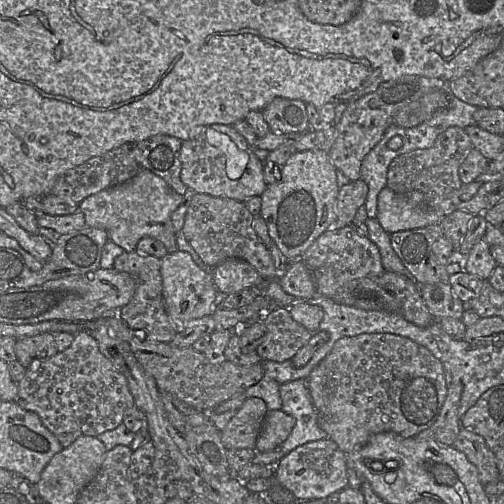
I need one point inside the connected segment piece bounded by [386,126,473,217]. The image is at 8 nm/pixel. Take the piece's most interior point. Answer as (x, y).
(434, 172)

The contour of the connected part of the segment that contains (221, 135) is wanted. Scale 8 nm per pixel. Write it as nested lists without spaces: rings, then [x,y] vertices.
[[[211,124],[200,126],[198,131],[185,141],[180,150],[181,181],[195,193],[204,193],[215,197],[228,197],[241,202],[253,196],[261,196],[267,184],[264,180],[264,161],[231,125]]]

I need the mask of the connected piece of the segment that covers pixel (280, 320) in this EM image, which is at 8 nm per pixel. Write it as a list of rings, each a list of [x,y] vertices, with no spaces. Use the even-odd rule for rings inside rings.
[[[286,307],[268,309],[259,319],[266,326],[264,340],[256,349],[262,360],[291,360],[314,334],[296,322]]]

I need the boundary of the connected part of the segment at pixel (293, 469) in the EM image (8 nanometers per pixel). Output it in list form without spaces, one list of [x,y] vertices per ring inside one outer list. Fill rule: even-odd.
[[[331,439],[311,441],[284,455],[275,466],[274,481],[289,490],[296,500],[334,497],[348,486],[346,454]]]

